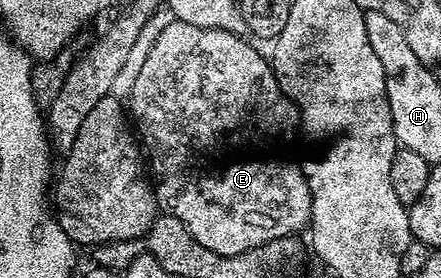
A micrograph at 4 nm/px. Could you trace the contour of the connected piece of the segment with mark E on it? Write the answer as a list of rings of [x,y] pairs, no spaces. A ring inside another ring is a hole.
[[[175,19],[167,23],[163,31],[159,31],[159,39],[155,39],[143,67],[139,67],[135,83],[127,89],[127,109],[139,138],[140,148],[147,158],[147,169],[155,186],[158,210],[166,217],[179,219],[179,223],[183,223],[183,227],[191,231],[191,235],[199,244],[207,247],[207,251],[215,251],[217,255],[239,255],[280,237],[300,234],[300,229],[304,230],[308,226],[311,215],[311,191],[307,187],[305,170],[300,164],[293,165],[292,159],[289,158],[289,124],[295,121],[294,110],[289,98],[282,91],[281,84],[277,82],[273,66],[267,60],[266,54],[264,57],[252,40],[249,42],[244,41],[245,39],[239,33],[197,27],[195,23],[183,23]]]

